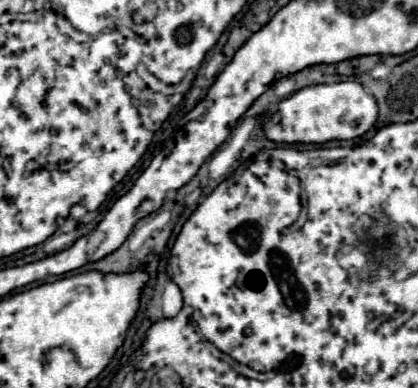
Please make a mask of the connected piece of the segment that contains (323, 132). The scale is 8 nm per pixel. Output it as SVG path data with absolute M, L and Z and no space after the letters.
M348 79L335 84L314 84L278 102L264 124L266 138L286 144L324 144L328 140L352 140L366 134L378 118L376 98L360 82Z

